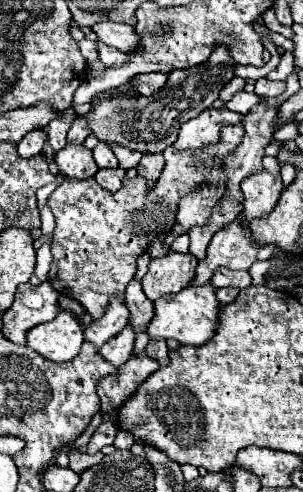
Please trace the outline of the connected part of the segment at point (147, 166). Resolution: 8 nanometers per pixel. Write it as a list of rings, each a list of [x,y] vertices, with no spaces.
[[[143,156],[139,162],[139,168],[137,168],[137,174],[147,180],[149,188],[153,188],[161,176],[163,164],[165,164],[163,156]]]

